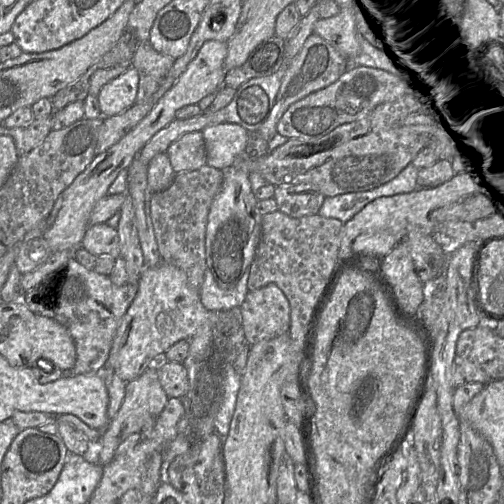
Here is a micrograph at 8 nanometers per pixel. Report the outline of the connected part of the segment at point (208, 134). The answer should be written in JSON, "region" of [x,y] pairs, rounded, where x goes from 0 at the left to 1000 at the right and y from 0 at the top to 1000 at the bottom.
{"region":[[[437,244],[401,258],[411,327],[450,335],[486,310],[496,262],[474,246]]]}

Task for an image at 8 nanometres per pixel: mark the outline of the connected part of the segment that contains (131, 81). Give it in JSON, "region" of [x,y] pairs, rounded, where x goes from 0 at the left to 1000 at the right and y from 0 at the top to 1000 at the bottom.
{"region":[[[260,131],[200,175],[192,192],[204,234],[240,226],[268,206],[276,151],[276,141]]]}

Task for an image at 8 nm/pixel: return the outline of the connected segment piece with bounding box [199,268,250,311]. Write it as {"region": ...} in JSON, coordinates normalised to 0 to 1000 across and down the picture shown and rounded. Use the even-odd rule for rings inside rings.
{"region":[[[411,532],[395,577],[405,611],[413,617],[452,617],[476,609],[488,591],[494,548],[494,538],[488,538],[462,573],[448,575],[437,571],[421,540]]]}

